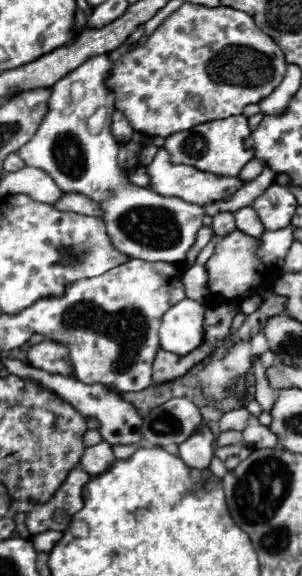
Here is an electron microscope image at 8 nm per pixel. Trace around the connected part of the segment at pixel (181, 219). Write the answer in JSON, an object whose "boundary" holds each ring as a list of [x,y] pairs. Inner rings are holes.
{"boundary":[[[106,54],[92,56],[86,62],[82,62],[78,68],[68,72],[64,78],[60,78],[52,86],[52,96],[48,100],[50,110],[46,118],[42,120],[36,136],[26,142],[18,154],[28,166],[36,166],[50,174],[50,178],[58,184],[62,194],[84,194],[92,198],[98,208],[102,210],[102,222],[106,226],[106,232],[114,244],[114,248],[128,258],[142,258],[148,262],[184,262],[188,248],[196,240],[196,232],[200,230],[200,220],[204,218],[204,208],[198,204],[184,202],[180,198],[160,198],[160,194],[152,194],[152,190],[136,186],[128,180],[128,174],[118,166],[118,142],[112,138],[110,132],[110,118],[104,122],[104,128],[98,134],[88,132],[86,122],[88,118],[102,106],[106,106],[108,114],[112,112],[112,94],[106,88],[108,70],[112,68],[112,62]]]}

